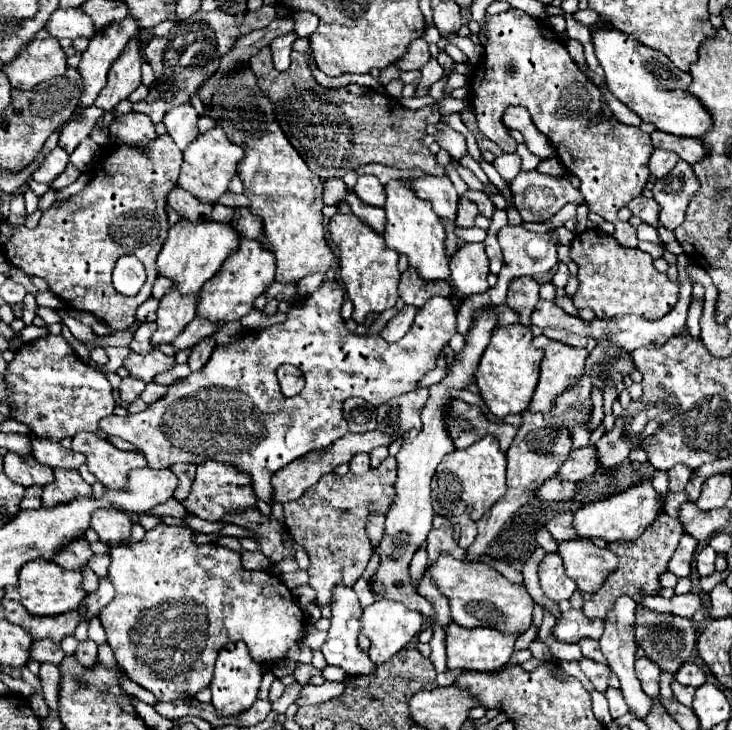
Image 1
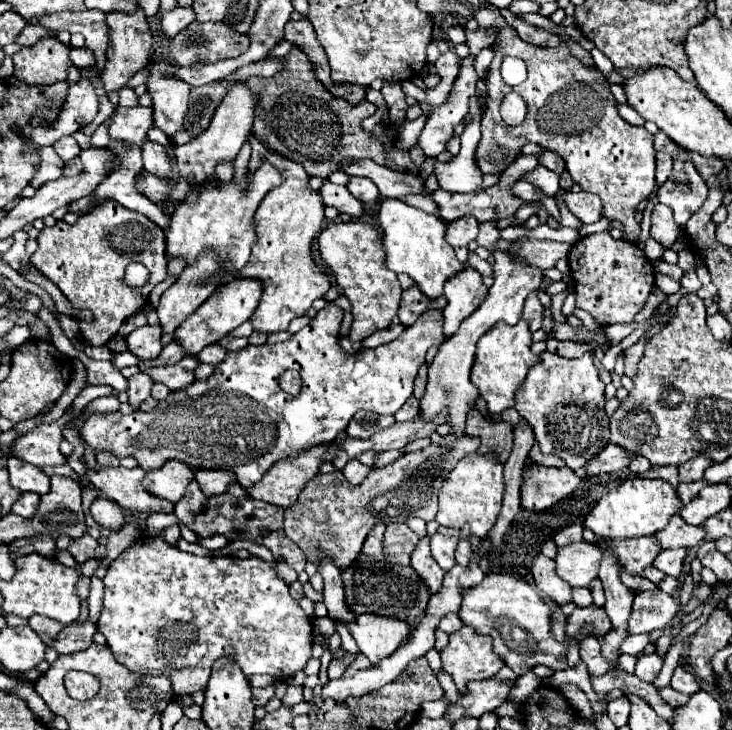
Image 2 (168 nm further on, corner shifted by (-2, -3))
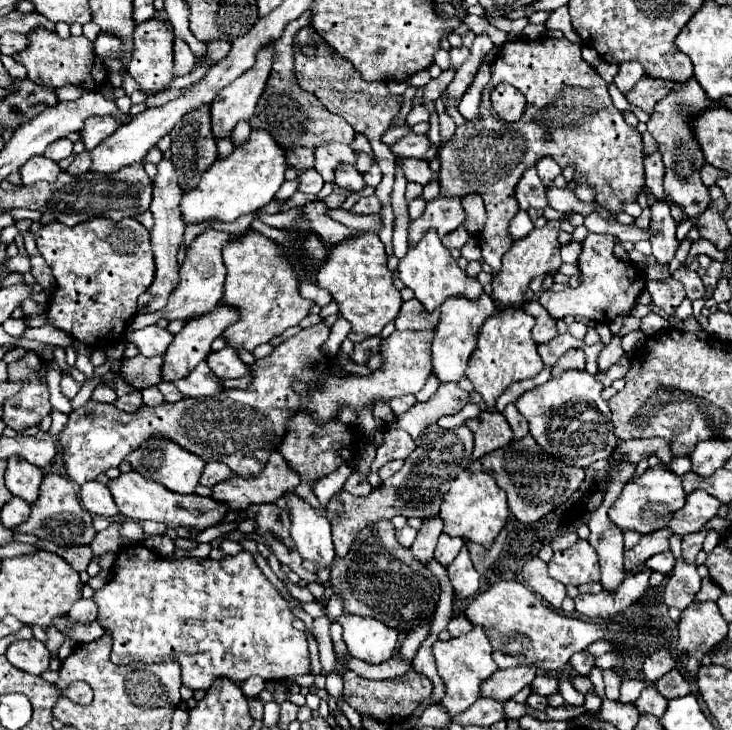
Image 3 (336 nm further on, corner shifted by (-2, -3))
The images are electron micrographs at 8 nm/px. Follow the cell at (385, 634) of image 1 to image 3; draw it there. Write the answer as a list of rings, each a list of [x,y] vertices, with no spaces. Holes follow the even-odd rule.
[[[352,614],[340,616],[338,622],[344,630],[342,638],[354,658],[368,664],[382,664],[392,658],[398,642],[398,630],[376,622],[374,618],[358,618]]]

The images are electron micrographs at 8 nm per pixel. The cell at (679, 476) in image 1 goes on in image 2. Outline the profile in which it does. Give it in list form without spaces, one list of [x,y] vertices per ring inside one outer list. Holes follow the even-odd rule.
[[[700,454],[698,458],[692,458],[690,462],[684,462],[680,466],[680,480],[682,482],[696,482],[704,478],[704,470],[710,466],[710,458],[706,458],[706,454]]]

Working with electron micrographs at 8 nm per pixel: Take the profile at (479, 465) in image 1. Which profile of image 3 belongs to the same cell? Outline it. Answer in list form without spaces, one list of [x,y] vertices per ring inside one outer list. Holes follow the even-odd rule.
[[[466,468],[456,476],[452,488],[442,498],[440,518],[444,522],[444,532],[448,536],[468,538],[476,544],[482,544],[484,548],[490,548],[490,544],[494,542],[494,538],[510,518],[506,492],[494,482],[494,478],[488,472],[470,472]]]

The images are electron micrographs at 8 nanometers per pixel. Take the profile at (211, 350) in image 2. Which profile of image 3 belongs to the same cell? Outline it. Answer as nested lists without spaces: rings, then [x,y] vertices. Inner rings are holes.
[[[226,346],[218,352],[210,352],[206,362],[218,378],[240,378],[248,372],[246,364],[234,354],[234,348],[230,348],[230,346]]]

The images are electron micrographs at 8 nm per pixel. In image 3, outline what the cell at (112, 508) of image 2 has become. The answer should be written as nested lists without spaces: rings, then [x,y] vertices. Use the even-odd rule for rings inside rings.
[[[86,482],[80,486],[80,500],[84,508],[90,514],[104,516],[104,518],[114,518],[118,516],[118,506],[110,494],[110,490],[100,484],[100,482]]]

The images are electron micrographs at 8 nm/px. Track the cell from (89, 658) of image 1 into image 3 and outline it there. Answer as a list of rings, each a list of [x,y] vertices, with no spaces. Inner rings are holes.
[[[80,598],[80,600],[70,608],[68,618],[70,618],[72,622],[76,622],[76,624],[90,624],[90,622],[96,620],[96,614],[98,614],[98,608],[96,608],[94,600],[92,600],[92,598],[90,598],[90,600]]]

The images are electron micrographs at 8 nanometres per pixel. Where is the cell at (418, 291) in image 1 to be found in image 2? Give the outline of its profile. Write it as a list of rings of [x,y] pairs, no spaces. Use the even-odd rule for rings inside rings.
[[[414,284],[412,288],[402,292],[402,302],[400,302],[400,310],[398,310],[398,318],[404,326],[410,326],[418,320],[418,316],[422,316],[426,310],[442,310],[446,306],[446,298],[440,296],[438,300],[430,300],[424,298],[424,294],[418,290],[418,286]]]

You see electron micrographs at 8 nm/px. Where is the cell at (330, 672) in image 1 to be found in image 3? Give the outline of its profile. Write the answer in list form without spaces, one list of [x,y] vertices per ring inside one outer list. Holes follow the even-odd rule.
[[[333,594],[330,597],[326,607],[326,616],[329,618],[331,622],[335,622],[335,620],[342,614],[343,614],[342,597],[339,594]]]

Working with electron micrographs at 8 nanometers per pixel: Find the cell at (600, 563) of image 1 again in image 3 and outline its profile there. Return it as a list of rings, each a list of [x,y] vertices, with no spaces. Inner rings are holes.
[[[578,540],[574,546],[554,552],[552,560],[548,562],[548,574],[562,584],[586,584],[598,582],[598,554],[588,544],[588,540]]]

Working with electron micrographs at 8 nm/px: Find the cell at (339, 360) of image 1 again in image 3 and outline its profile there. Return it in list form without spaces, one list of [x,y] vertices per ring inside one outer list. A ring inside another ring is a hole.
[[[320,320],[312,328],[300,330],[296,336],[284,340],[274,352],[248,366],[252,382],[246,388],[226,388],[216,396],[206,398],[182,398],[180,402],[162,402],[160,406],[142,406],[128,414],[112,404],[88,400],[82,408],[70,414],[66,428],[60,432],[66,474],[76,484],[94,480],[108,468],[118,464],[142,442],[150,438],[166,438],[184,450],[190,450],[204,462],[224,462],[234,474],[252,478],[262,472],[270,452],[278,450],[278,438],[286,436],[288,420],[302,410],[310,410],[314,422],[324,426],[334,420],[340,408],[360,412],[374,408],[376,402],[390,402],[404,394],[416,394],[432,374],[432,340],[434,330],[410,330],[392,332],[380,346],[382,366],[368,376],[334,374],[332,362],[324,356],[322,344],[330,336],[330,326]],[[300,378],[310,388],[304,394],[292,390],[292,380]]]

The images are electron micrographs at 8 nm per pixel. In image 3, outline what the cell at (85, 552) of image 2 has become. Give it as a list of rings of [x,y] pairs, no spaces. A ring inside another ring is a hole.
[[[40,540],[38,542],[38,548],[56,552],[70,566],[74,566],[74,570],[78,570],[78,572],[84,572],[86,566],[88,566],[88,562],[92,560],[92,548],[90,548],[90,544],[82,544],[82,546],[56,546],[56,544],[50,544],[50,542]]]

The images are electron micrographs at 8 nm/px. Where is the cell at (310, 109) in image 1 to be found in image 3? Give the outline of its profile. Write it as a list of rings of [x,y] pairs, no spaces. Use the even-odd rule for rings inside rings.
[[[310,12],[302,14],[302,18],[298,18],[298,22],[290,22],[290,26],[286,26],[286,34],[282,34],[282,38],[274,44],[274,64],[272,64],[272,70],[270,70],[270,78],[268,78],[266,90],[264,90],[264,94],[262,94],[258,106],[256,106],[256,114],[250,120],[252,130],[266,130],[266,132],[272,134],[272,138],[284,150],[288,168],[296,170],[296,174],[302,174],[304,170],[314,168],[314,162],[316,162],[314,148],[320,142],[352,144],[354,136],[356,136],[354,128],[344,118],[340,118],[338,114],[332,114],[316,98],[316,94],[302,90],[298,80],[296,80],[292,38],[306,24],[310,24]]]

